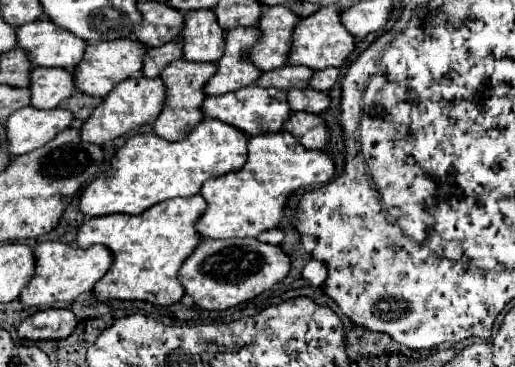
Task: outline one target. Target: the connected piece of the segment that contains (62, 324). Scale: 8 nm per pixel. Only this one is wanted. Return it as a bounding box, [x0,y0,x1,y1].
[18,309,78,341]

